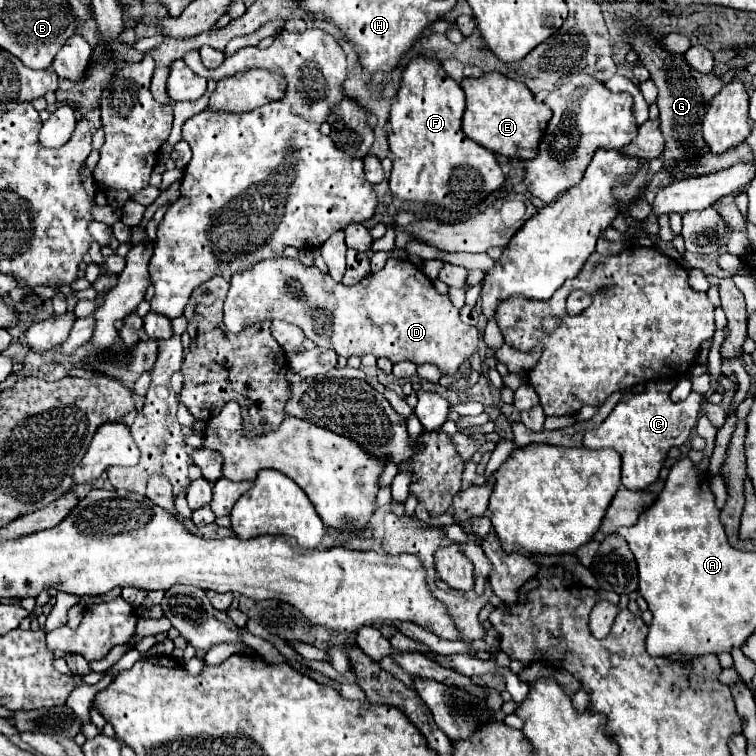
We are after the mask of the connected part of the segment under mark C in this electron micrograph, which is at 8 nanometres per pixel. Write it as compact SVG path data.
M650 380L644 392L622 394L610 416L598 428L584 434L584 448L614 448L620 452L622 486L628 490L648 488L658 478L668 450L672 446L682 446L698 420L698 410L704 396L692 390L688 400L674 404L670 400L670 392L675 385L675 380Z

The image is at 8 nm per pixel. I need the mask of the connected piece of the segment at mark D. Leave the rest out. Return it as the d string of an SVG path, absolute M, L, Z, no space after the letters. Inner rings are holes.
M272 258L262 260L254 268L238 272L230 280L230 292L224 302L224 324L230 332L240 332L258 320L284 320L296 324L304 330L306 338L314 344L332 348L338 356L364 356L372 354L376 358L388 358L392 364L398 362L414 362L418 364L434 364L442 374L452 376L458 368L468 362L480 344L480 332L476 326L464 324L460 320L458 308L452 306L448 296L438 294L432 286L432 280L426 274L410 264L410 260L390 258L386 266L366 276L354 286L344 286L336 282L328 272L320 272L316 266L304 266L298 258Z

